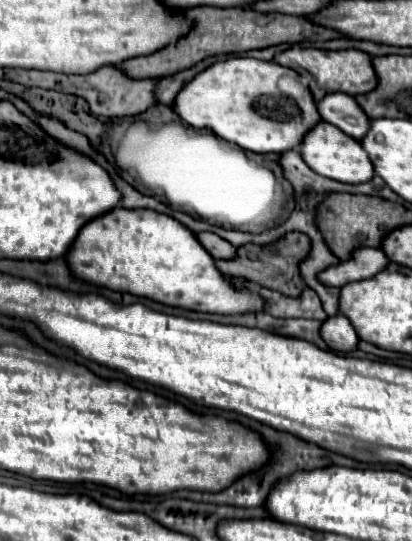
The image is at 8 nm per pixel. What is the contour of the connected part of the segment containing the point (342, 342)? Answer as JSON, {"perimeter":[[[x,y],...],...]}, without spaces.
{"perimeter":[[[342,315],[328,317],[320,327],[320,335],[334,351],[352,351],[358,345],[358,335],[354,333],[354,327]]]}

